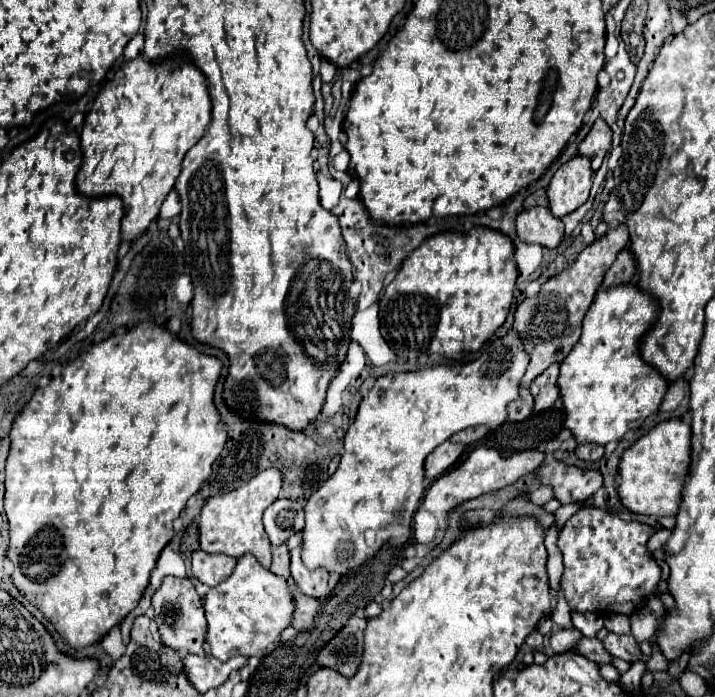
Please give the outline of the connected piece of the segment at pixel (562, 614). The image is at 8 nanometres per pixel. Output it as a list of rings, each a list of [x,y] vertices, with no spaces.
[[[558,591],[558,605],[556,605],[554,613],[552,613],[552,621],[554,621],[556,625],[560,625],[560,627],[574,627],[572,617],[570,617],[570,607],[568,607],[568,603],[566,603],[566,599],[562,597],[560,591]]]

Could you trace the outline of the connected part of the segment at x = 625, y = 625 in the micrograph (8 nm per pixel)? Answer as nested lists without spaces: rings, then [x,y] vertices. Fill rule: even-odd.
[[[614,615],[604,621],[604,627],[612,633],[618,635],[628,635],[630,633],[630,617],[628,615]]]

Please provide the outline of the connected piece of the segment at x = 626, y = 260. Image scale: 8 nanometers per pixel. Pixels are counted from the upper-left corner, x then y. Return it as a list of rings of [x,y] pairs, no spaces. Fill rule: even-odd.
[[[622,249],[622,253],[618,253],[614,265],[608,269],[606,277],[604,277],[604,287],[612,287],[612,285],[620,285],[620,283],[628,283],[636,277],[636,259],[632,255],[630,249]]]

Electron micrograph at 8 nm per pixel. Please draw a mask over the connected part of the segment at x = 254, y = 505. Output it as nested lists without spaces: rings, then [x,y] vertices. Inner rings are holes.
[[[270,467],[234,491],[208,497],[200,513],[200,549],[206,553],[224,553],[236,559],[244,553],[252,553],[264,567],[270,567],[270,541],[262,525],[262,513],[272,501],[278,499],[280,487],[282,471]]]

